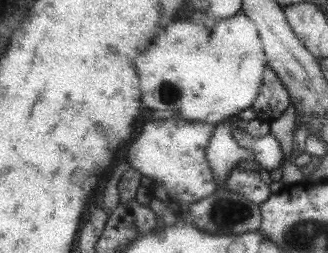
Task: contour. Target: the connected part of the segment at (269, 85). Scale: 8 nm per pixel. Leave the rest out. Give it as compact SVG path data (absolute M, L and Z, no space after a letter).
M267 66L263 72L259 96L251 106L255 112L255 120L263 120L263 122L271 124L275 118L279 118L283 114L283 110L289 104L291 104L291 100L289 100L285 86L281 84L281 80L273 72L273 68Z

